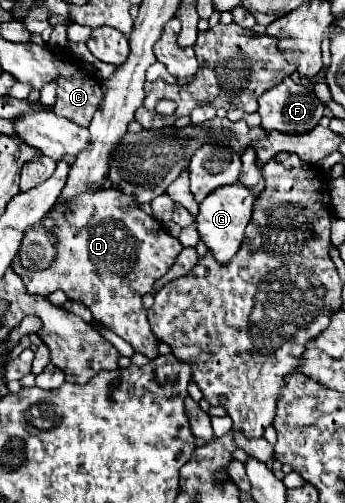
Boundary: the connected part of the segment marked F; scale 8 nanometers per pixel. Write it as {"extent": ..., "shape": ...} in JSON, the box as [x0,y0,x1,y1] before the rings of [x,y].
{"extent":[259,78,323,134],"shape":[[[285,78],[281,84],[277,84],[275,88],[267,90],[261,98],[259,98],[259,114],[263,118],[261,128],[265,132],[285,132],[285,134],[303,134],[309,132],[311,128],[317,126],[319,118],[323,116],[323,104],[315,98],[313,92],[309,92],[305,86],[295,84],[291,78]]]}

